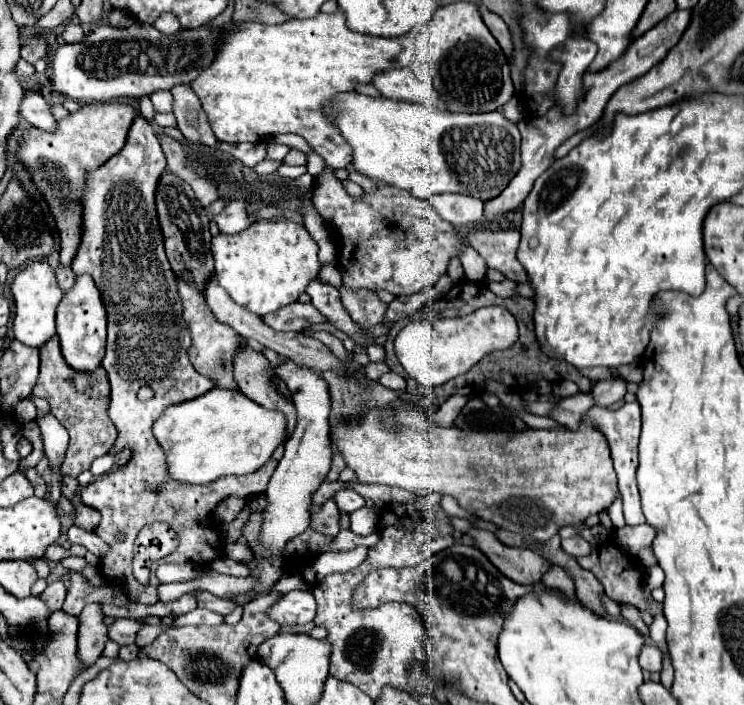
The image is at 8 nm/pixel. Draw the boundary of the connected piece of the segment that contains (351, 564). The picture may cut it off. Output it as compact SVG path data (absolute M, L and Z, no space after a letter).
M354 547L350 551L340 551L340 553L322 553L318 555L318 559L312 565L314 571L314 579L322 581L324 575L330 573L342 573L342 571L352 571L356 567L360 567L366 559L366 547Z

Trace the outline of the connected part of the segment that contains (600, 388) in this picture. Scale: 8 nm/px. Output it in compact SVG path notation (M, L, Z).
M614 379L614 381L598 381L592 389L594 403L598 407L610 407L612 403L620 401L626 395L626 381Z

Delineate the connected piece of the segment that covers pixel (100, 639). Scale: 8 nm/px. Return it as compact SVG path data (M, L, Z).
M90 603L80 613L78 629L78 657L88 667L92 665L108 641L108 625L104 623L104 613L100 603Z

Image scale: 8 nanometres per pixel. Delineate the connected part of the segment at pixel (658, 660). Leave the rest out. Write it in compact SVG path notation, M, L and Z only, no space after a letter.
M644 643L638 659L640 659L640 667L646 669L646 671L650 671L650 673L652 671L660 671L660 667L662 667L662 653L652 643Z

